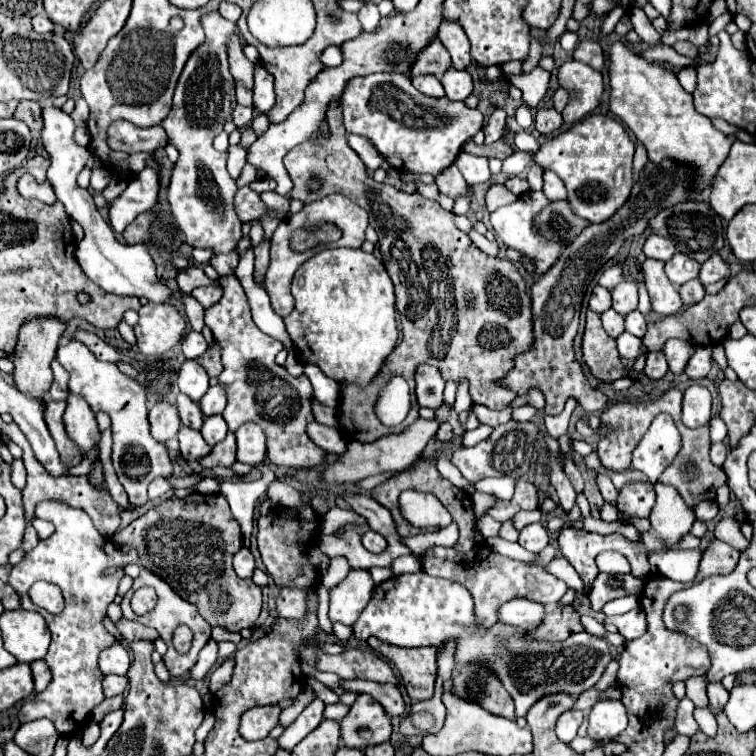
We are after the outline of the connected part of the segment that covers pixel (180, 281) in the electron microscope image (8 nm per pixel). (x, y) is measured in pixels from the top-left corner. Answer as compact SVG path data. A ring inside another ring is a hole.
M192 266L192 268L186 268L186 270L180 270L180 272L178 272L176 284L178 284L178 288L180 288L182 292L188 292L188 294L190 294L194 288L198 288L198 286L208 286L208 284L212 284L212 282L206 278L206 274L204 274L204 270L202 270L200 266Z

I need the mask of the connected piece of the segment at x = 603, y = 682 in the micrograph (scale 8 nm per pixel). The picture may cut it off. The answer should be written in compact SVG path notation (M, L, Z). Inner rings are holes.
M612 660L612 664L608 664L608 670L604 672L604 676L602 676L602 678L600 678L600 682L596 684L596 688L598 688L598 690L608 688L608 686L616 680L616 670L618 670L618 662L616 662L616 660Z

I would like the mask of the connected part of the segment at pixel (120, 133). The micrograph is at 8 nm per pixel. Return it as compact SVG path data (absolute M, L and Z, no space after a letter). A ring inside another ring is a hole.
M118 120L108 128L108 146L114 152L126 152L126 154L134 154L134 152L152 152L158 146L166 146L166 132L162 126L152 126L152 128L138 128L126 120Z

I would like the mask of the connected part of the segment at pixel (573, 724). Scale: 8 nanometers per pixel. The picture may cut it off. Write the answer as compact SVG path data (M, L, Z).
M568 710L568 712L564 712L558 718L558 722L556 722L556 736L562 742L572 742L574 736L576 736L578 726L582 724L582 718L584 718L584 714L580 710Z

